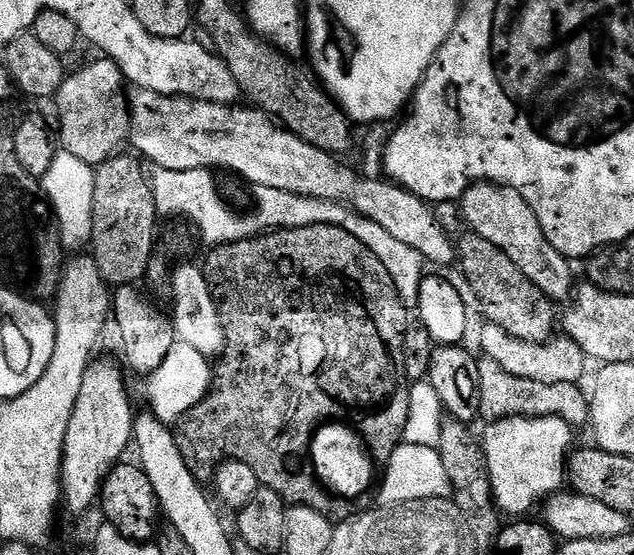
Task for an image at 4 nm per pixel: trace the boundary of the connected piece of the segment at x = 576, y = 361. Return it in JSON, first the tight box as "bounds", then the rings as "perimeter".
{"bounds":[480,324,587,384],"perimeter":[[[485,324],[482,327],[480,353],[495,360],[495,364],[499,364],[503,372],[511,372],[511,376],[523,376],[527,380],[539,380],[539,384],[571,384],[582,381],[587,359],[581,346],[575,344],[575,340],[567,336],[554,336],[543,343],[528,342],[519,340],[503,328],[492,324]]]}

